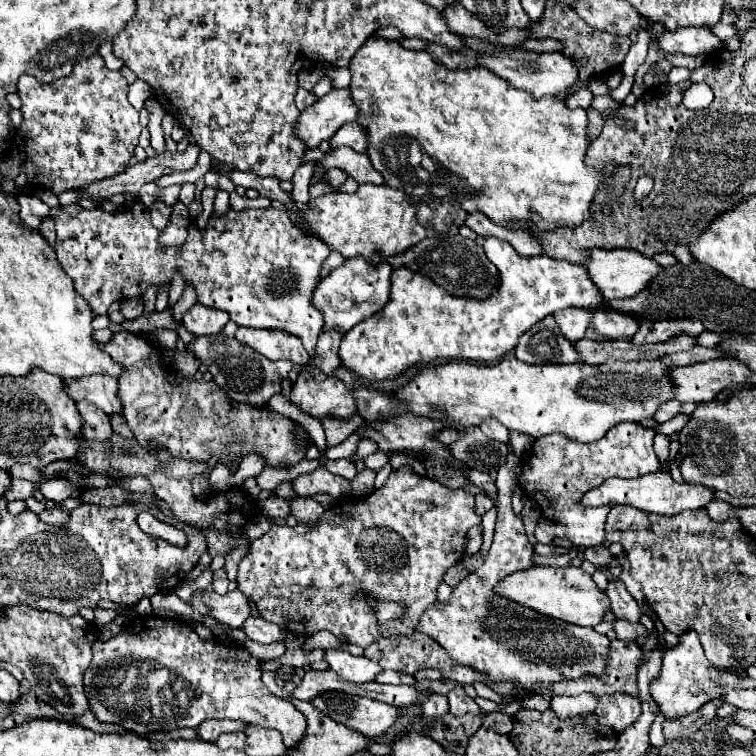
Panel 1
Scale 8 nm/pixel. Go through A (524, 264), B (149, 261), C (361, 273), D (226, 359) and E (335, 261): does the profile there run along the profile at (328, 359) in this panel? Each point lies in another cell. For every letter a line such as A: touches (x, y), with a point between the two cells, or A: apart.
A: touches (338, 349)
B: touches (316, 343)
C: touches (334, 328)
D: apart
E: apart

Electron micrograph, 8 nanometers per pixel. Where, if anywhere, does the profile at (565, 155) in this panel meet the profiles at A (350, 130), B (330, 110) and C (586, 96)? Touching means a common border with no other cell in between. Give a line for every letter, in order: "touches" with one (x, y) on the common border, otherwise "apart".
A: touches (365, 132)
B: touches (353, 103)
C: touches (574, 106)

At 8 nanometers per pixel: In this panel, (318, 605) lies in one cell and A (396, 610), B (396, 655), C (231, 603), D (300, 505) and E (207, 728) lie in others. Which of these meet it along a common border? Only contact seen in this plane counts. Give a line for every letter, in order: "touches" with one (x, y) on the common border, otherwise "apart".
A: touches (387, 601)
B: touches (401, 634)
C: touches (245, 594)
D: touches (316, 522)
E: apart

